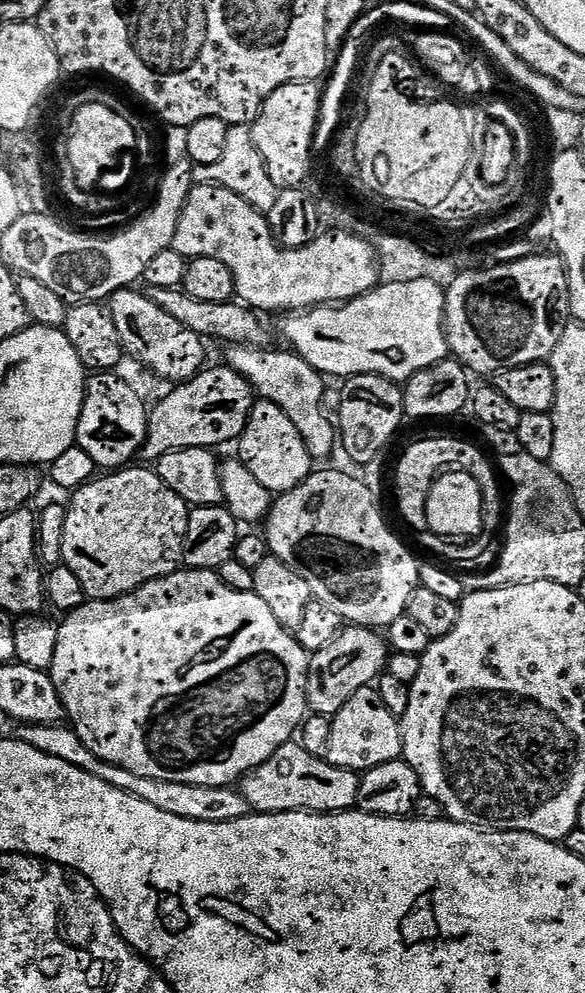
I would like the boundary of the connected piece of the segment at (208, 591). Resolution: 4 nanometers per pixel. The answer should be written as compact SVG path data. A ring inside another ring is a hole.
M185 567L168 576L146 582L138 590L125 596L113 600L89 599L67 613L58 624L58 650L54 650L50 675L58 690L58 698L62 698L67 723L99 760L151 780L227 788L262 766L262 762L270 759L283 744L289 743L297 735L309 711L309 663L309 653L299 644L297 637L289 629L282 627L278 618L274 618L270 606L266 606L266 602L262 602L256 592L243 592L226 586L219 571Z

